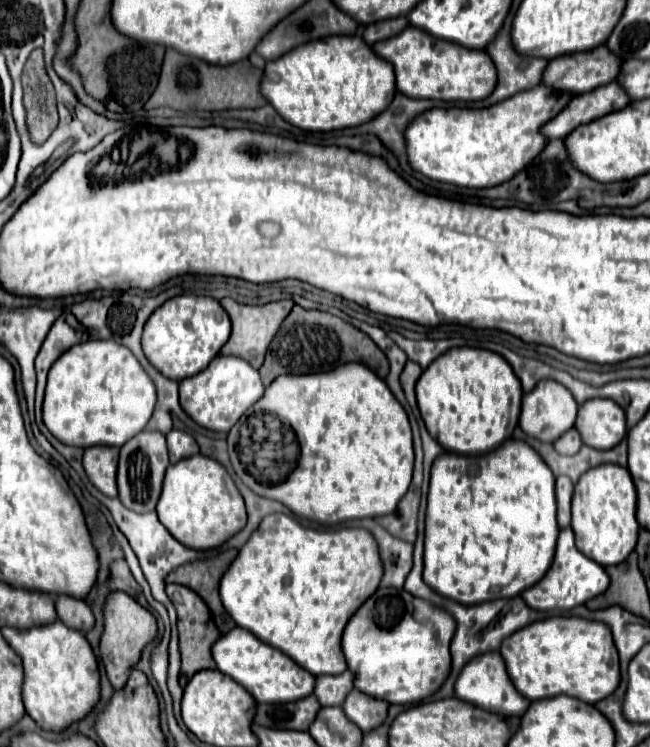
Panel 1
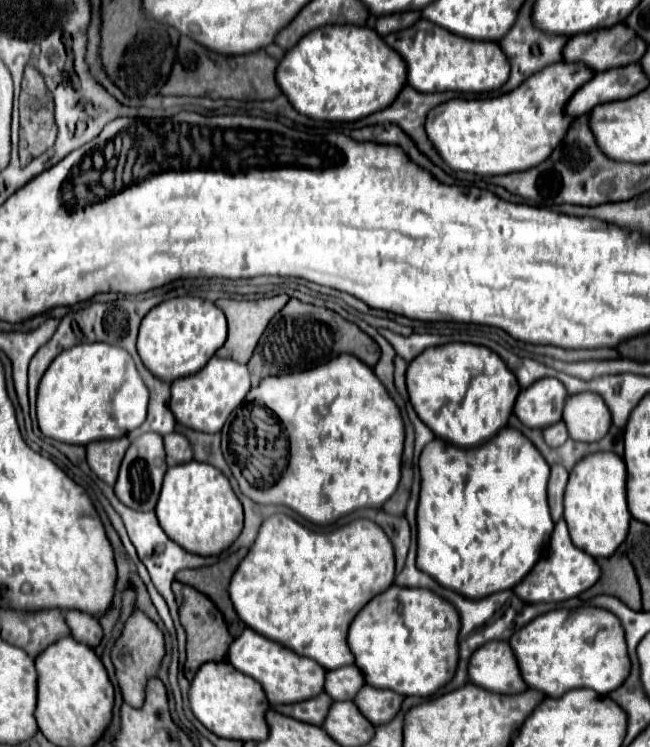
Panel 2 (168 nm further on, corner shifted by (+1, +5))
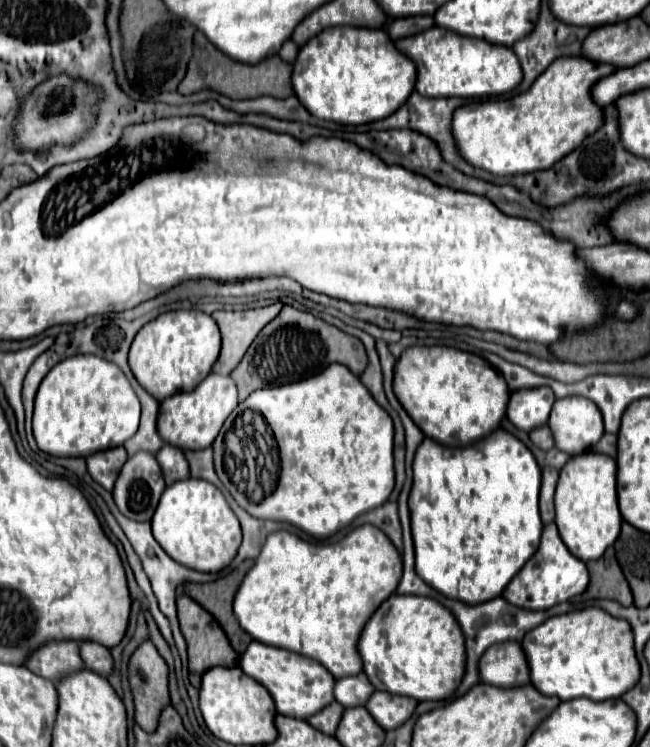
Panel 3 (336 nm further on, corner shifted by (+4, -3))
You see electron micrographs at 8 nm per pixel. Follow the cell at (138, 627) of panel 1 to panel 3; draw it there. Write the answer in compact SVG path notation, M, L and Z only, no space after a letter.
M143 641L131 655L129 659L129 669L127 669L127 679L129 685L133 687L133 703L135 703L135 723L143 731L153 731L155 721L159 717L159 709L163 705L169 705L169 689L167 689L167 675L169 669L165 665L165 659L157 653L155 645L151 641Z

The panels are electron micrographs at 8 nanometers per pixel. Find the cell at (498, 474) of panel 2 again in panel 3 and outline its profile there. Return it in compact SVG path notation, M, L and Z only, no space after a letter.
M505 429L469 447L445 447L425 439L413 461L413 489L409 495L411 531L415 543L415 571L445 597L477 605L503 593L509 581L533 557L543 523L539 517L541 469L533 453Z

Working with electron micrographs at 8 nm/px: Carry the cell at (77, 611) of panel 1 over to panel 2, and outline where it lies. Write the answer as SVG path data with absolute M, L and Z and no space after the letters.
M66 611L66 623L72 629L72 637L88 647L98 647L102 641L102 627L96 617L80 611Z

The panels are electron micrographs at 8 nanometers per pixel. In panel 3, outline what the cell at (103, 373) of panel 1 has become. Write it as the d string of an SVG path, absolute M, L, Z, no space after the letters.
M73 355L57 363L41 381L35 397L33 435L41 451L55 457L87 457L95 451L123 445L139 429L139 397L135 395L125 373L113 363L97 355Z

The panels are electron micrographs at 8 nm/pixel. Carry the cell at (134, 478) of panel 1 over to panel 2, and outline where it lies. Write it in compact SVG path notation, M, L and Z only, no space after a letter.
M144 433L132 441L132 445L124 455L120 475L114 485L116 497L134 511L154 511L164 473L166 473L166 455L164 455L162 437L158 433Z

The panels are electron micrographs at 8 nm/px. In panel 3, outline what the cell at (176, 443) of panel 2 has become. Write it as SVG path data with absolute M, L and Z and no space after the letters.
M163 445L163 449L159 449L159 453L157 453L157 461L163 469L167 485L189 477L189 465L187 465L187 459L179 447Z

